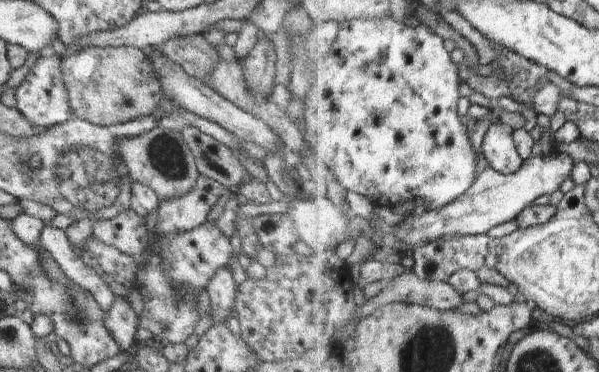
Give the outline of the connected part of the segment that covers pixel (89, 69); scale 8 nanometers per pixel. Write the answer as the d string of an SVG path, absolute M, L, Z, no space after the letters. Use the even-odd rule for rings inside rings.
M132 46L93 47L62 59L62 79L68 104L78 119L106 127L153 115L162 100L157 73L147 55Z

